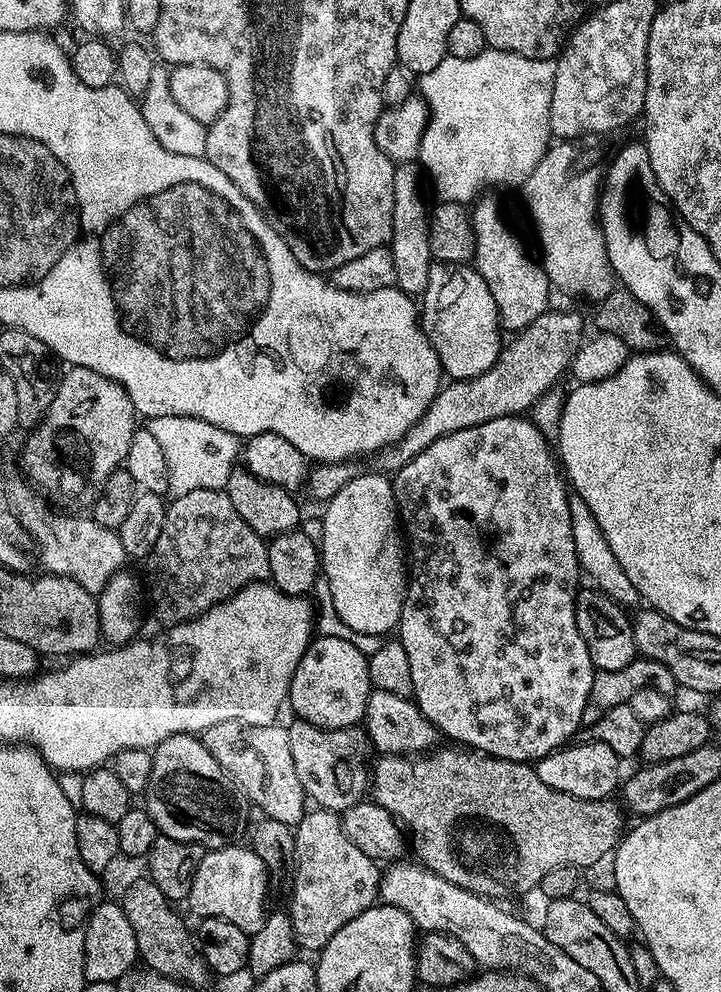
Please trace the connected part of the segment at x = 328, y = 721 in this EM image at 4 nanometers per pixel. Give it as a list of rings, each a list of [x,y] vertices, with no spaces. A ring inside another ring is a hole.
[[[320,634],[308,645],[306,654],[298,662],[298,670],[294,670],[294,678],[290,682],[287,703],[292,704],[299,719],[310,722],[319,728],[351,728],[359,725],[364,718],[368,695],[374,691],[370,674],[368,673],[368,659],[354,642],[346,642],[342,638],[334,638],[330,634]]]

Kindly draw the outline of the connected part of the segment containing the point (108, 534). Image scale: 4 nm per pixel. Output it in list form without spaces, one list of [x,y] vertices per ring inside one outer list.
[[[27,483],[24,484],[11,485],[12,507],[24,529],[36,541],[42,564],[48,567],[45,569],[51,575],[65,576],[78,582],[78,586],[82,586],[87,592],[99,594],[116,573],[125,567],[126,555],[119,531],[102,526],[88,514],[67,516],[64,512],[55,512],[44,505],[43,495],[37,494]]]

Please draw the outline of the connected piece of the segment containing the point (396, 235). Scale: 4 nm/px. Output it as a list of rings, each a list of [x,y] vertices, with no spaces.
[[[400,166],[394,174],[394,218],[392,219],[392,239],[390,251],[394,258],[394,270],[396,271],[395,287],[401,292],[407,292],[409,296],[419,297],[426,290],[426,282],[430,278],[430,270],[433,266],[432,247],[430,246],[430,219],[429,209],[424,209],[424,200],[420,197],[420,180],[416,177],[417,169],[412,166]]]

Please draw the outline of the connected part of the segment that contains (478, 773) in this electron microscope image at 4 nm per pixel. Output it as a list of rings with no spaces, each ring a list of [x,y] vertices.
[[[448,746],[452,748],[437,747],[427,754],[420,754],[415,759],[409,758],[404,754],[384,754],[379,757],[380,761],[370,768],[370,796],[371,799],[380,807],[384,807],[390,815],[399,822],[410,833],[410,844],[416,847],[419,863],[428,868],[434,874],[446,878],[454,886],[458,886],[467,892],[473,892],[479,896],[489,898],[504,898],[500,896],[516,896],[519,892],[528,892],[535,889],[550,874],[550,870],[558,870],[558,866],[570,866],[577,870],[586,870],[602,854],[613,851],[616,845],[622,839],[622,833],[625,831],[624,824],[625,813],[622,811],[619,803],[611,804],[611,799],[602,800],[583,800],[574,798],[565,792],[550,790],[542,778],[538,778],[535,767],[531,763],[523,760],[503,760],[497,756],[485,756],[483,752],[469,750],[464,746]]]

